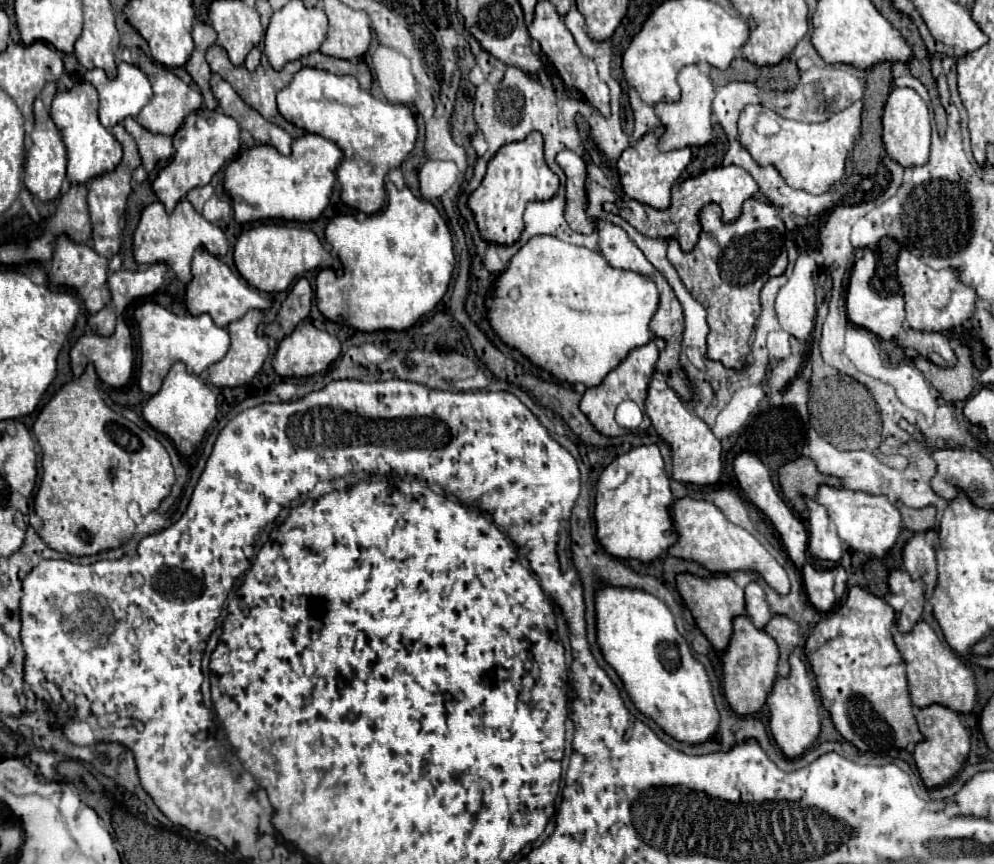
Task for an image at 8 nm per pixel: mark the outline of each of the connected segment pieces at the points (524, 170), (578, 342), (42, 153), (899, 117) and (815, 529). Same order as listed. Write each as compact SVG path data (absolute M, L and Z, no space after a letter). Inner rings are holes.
M533 132L523 142L513 142L499 148L499 152L489 160L481 186L469 196L467 206L473 212L475 224L485 242L513 246L525 228L525 206L535 200L551 200L557 190L559 178L545 162L543 138L539 132Z
M551 236L531 238L509 262L507 270L499 274L495 282L495 294L487 300L489 322L499 338L517 348L533 364L551 372L559 380L571 384L581 382L585 386L599 386L603 378L635 348L645 346L651 340L649 322L659 308L659 292L649 278L613 268L607 260L593 250L571 246ZM517 288L519 298L511 298L509 290Z
M35 100L35 130L31 132L31 148L27 152L27 166L25 166L25 188L41 202L51 202L61 194L61 186L65 180L65 164L67 164L67 152L65 144L61 140L61 134L57 126L53 124L49 110L43 106L43 102Z
M893 88L887 98L883 114L883 144L887 156L899 162L903 168L925 166L929 160L929 138L931 138L929 112L923 98L911 88Z
M805 498L807 510L809 510L809 550L813 556L821 560L839 562L843 548L841 540L821 504L813 498Z

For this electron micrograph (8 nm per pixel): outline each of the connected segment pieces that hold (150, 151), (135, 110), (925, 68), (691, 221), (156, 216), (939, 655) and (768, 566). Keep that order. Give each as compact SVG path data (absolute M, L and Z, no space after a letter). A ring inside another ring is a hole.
M127 118L123 122L125 130L135 138L137 146L139 146L139 154L143 164L133 172L133 178L137 182L143 182L147 178L147 174L161 162L161 160L169 160L173 156L173 146L171 146L171 138L163 136L163 134L151 134L149 130L145 130L143 126L139 126L135 122L135 118Z
M119 62L117 66L117 78L109 80L103 70L99 68L93 68L93 70L87 70L81 74L81 80L85 82L91 82L97 92L99 92L99 120L101 124L111 130L113 126L121 124L127 116L137 116L141 112L141 108L151 100L153 96L153 90L151 90L151 84L147 80L147 76L137 68L137 66L131 66L131 64L125 64L125 62Z
M911 58L907 66L909 66L909 72L911 72L915 78L919 78L919 80L927 86L927 90L929 90L931 86L935 86L935 78L933 78L931 72L929 72L929 60ZM931 80L933 80L933 84L931 84Z
M719 166L713 170L703 172L701 176L689 178L685 182L679 184L679 194L677 194L677 184L671 190L671 206L667 210L655 210L647 204L641 204L637 200L623 200L623 202L607 202L603 204L605 212L613 212L619 214L621 218L625 218L639 234L649 236L649 238L679 238L681 250L683 252L691 252L693 246L697 244L697 236L701 230L701 222L699 222L699 214L707 204L719 204L723 210L723 222L735 222L741 212L743 212L743 204L749 198L757 198L761 196L761 190L757 186L757 182L753 180L753 176L739 168L739 166Z
M183 198L179 206L175 206L173 214L165 212L165 206L161 202L149 204L139 220L139 226L133 236L135 246L135 260L139 264L155 264L163 262L167 264L181 282L191 282L191 258L199 246L205 244L205 250L213 256L225 256L227 254L227 238L223 230L211 222L207 222L201 214L195 212L195 208Z
M917 622L909 634L901 634L893 630L895 644L903 654L907 664L907 678L909 678L909 692L911 700L917 708L927 708L931 704L941 704L949 710L959 714L969 714L977 702L977 684L975 674L969 664L965 664L949 644L941 642L939 636L927 622Z
M681 498L675 500L671 506L675 530L679 532L679 542L669 548L669 554L675 558L691 560L701 566L705 566L709 572L735 572L735 570L751 570L763 576L763 580L781 596L789 594L791 584L787 578L787 572L781 568L781 564L741 526L729 522L723 512L705 500L693 500L693 498Z

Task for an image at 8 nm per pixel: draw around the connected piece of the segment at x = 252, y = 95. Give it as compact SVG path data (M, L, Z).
M215 44L215 46L211 46L211 50L207 52L207 62L209 62L209 66L211 66L211 72L217 72L223 80L227 80L227 82L235 88L235 92L243 98L243 102L245 102L247 106L251 106L253 110L257 110L265 120L269 120L269 122L277 124L279 128L287 130L293 140L297 140L297 138L301 138L301 136L305 134L301 128L291 126L291 124L277 112L277 104L275 104L275 94L279 92L279 80L283 80L283 82L291 80L291 76L293 76L299 68L303 68L303 64L301 64L299 60L289 62L281 72L277 72L277 70L273 70L273 68L269 66L267 58L263 54L261 62L259 66L257 66L257 70L255 70L255 72L247 72L245 66L231 66L231 62L229 62L229 58L227 58L227 52L225 52L221 46Z

